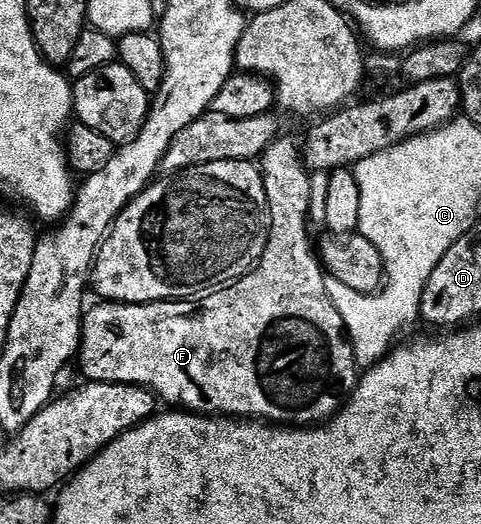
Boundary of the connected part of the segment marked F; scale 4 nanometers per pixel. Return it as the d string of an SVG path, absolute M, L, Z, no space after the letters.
M279 137L275 139L270 148L260 156L260 170L262 173L262 180L264 181L264 189L266 190L266 196L268 197L268 209L270 210L270 236L268 237L268 245L264 249L264 253L258 258L257 264L252 271L246 272L241 279L221 288L215 289L205 296L201 301L171 301L168 303L112 303L109 301L99 302L99 307L94 307L85 312L82 321L82 339L80 342L80 359L82 357L82 379L92 383L131 383L137 387L144 387L147 391L154 392L155 396L159 400L162 399L166 402L166 405L177 405L181 410L187 413L193 413L196 415L208 415L211 417L241 417L247 421L265 421L271 425L321 425L328 420L332 419L338 414L339 407L342 406L344 400L353 391L355 383L360 378L359 368L354 361L354 350L350 344L350 336L346 333L346 326L344 321L340 317L340 313L336 309L336 305L332 305L332 301L328 297L328 293L325 291L325 281L327 278L327 272L324 270L321 262L319 252L316 250L316 243L310 240L310 202L315 202L316 196L313 193L311 181L311 172L308 170L305 162L303 152L290 139L285 137Z

